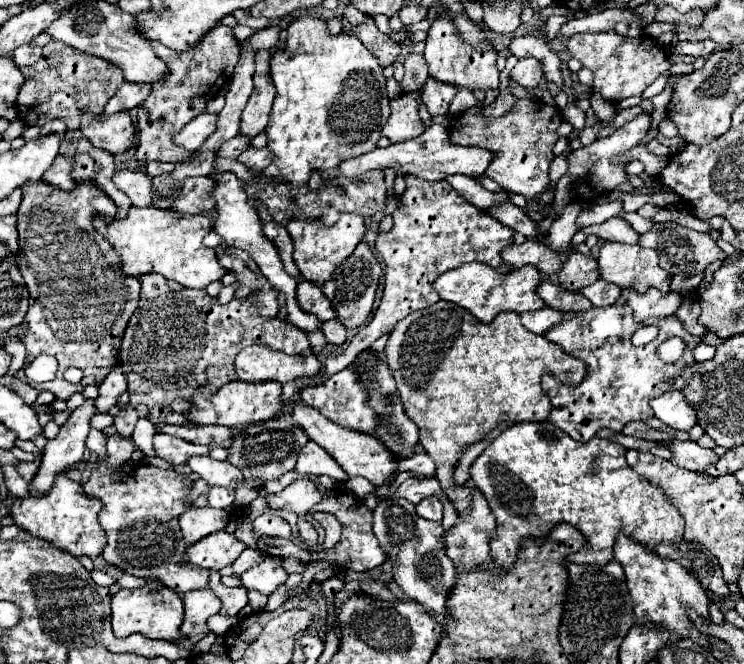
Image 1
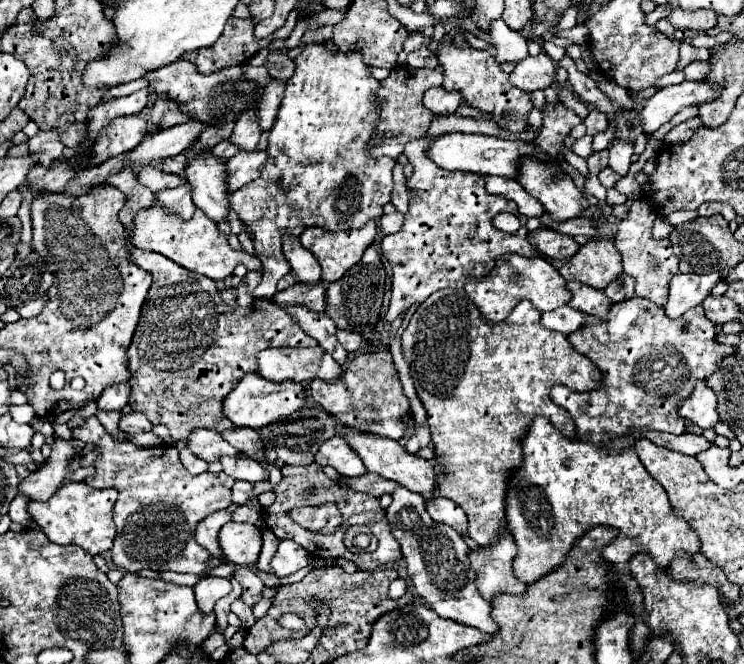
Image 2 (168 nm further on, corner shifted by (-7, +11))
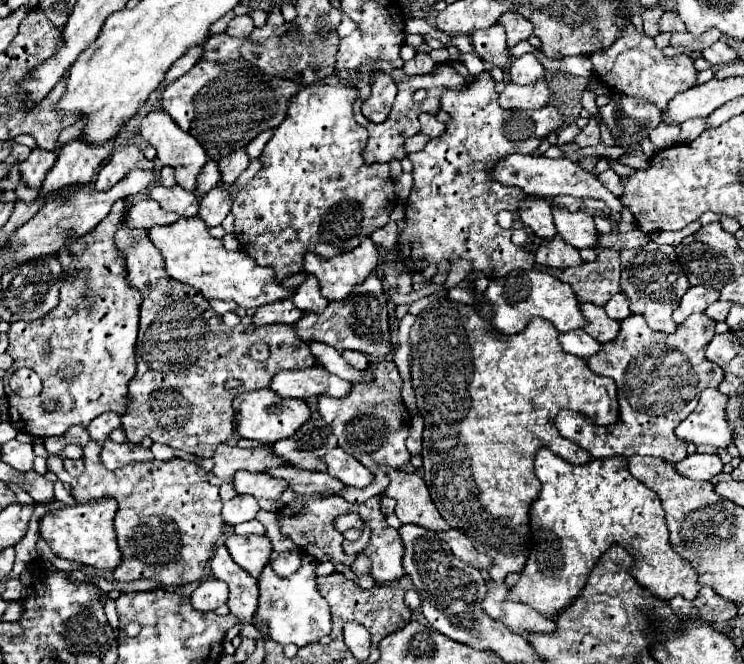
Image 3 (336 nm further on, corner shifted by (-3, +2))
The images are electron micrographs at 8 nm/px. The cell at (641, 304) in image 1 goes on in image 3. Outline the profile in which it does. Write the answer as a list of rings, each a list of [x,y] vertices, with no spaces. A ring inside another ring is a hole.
[[[693,286],[683,296],[679,308],[673,312],[673,320],[681,324],[693,312],[705,312],[705,308],[715,300],[719,300],[719,290],[713,290],[707,286]]]

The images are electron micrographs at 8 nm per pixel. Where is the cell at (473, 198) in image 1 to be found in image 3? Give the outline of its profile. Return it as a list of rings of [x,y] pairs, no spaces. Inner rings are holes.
[[[535,198],[535,200],[529,200],[529,202],[525,200],[521,204],[521,210],[519,210],[521,222],[527,224],[535,232],[535,236],[539,236],[543,240],[551,240],[557,234],[549,204],[551,202],[545,200],[545,198]]]

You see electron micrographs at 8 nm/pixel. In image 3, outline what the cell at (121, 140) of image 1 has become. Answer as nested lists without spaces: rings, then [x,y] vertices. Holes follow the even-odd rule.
[[[123,146],[97,172],[95,190],[109,190],[111,186],[115,186],[115,182],[125,178],[135,168],[139,168],[139,170],[155,170],[157,164],[153,160],[147,160],[137,146]]]

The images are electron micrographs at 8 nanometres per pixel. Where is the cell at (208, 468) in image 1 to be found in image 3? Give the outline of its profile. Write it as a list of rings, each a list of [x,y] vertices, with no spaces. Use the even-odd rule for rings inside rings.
[[[241,470],[233,478],[233,486],[235,486],[237,494],[249,494],[255,498],[279,500],[289,484],[287,484],[287,480],[275,478],[271,474],[251,474],[251,472]]]

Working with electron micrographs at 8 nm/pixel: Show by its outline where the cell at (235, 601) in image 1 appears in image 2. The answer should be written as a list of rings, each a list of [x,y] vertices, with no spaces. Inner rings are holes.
[[[241,597],[239,599],[235,599],[233,603],[231,603],[231,611],[241,619],[241,623],[243,623],[243,629],[249,629],[253,623],[255,623],[255,617],[253,617],[253,609],[249,607],[249,605],[245,605],[243,601],[241,601]]]

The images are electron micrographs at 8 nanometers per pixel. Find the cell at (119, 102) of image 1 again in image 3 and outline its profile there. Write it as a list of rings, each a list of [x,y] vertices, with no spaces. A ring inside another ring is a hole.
[[[73,140],[65,144],[57,154],[57,162],[53,170],[47,172],[47,178],[43,180],[39,194],[47,196],[51,192],[57,192],[69,186],[89,184],[93,180],[95,170],[113,152],[113,142],[115,140],[109,140],[103,146],[91,146],[91,144],[85,144],[83,140]]]

